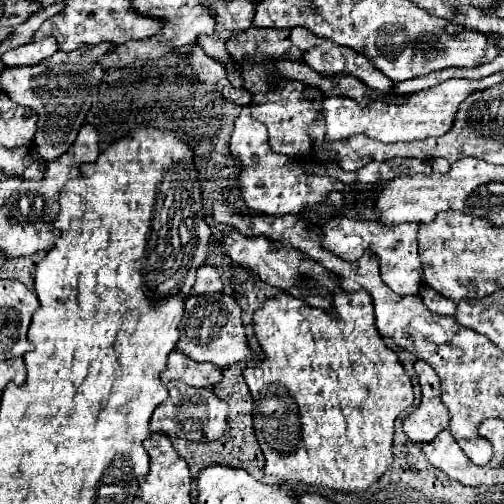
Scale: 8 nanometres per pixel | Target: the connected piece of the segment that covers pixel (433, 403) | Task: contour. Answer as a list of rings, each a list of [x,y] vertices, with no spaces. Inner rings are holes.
[[[416,360],[414,370],[420,378],[422,402],[418,410],[404,418],[404,432],[412,442],[424,444],[432,442],[438,432],[448,428],[450,414],[440,398],[440,380],[434,368],[424,360]]]

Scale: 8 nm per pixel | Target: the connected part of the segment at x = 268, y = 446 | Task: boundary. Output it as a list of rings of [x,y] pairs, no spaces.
[[[286,292],[266,300],[262,308],[256,310],[254,314],[254,332],[256,338],[266,354],[264,362],[260,362],[258,366],[248,366],[244,368],[244,378],[246,384],[252,392],[254,398],[254,432],[258,438],[258,444],[264,452],[266,458],[266,466],[264,466],[264,474],[278,478],[282,482],[300,482],[300,484],[310,484],[316,488],[338,488],[338,492],[366,492],[374,482],[380,480],[380,476],[392,466],[392,436],[394,436],[394,422],[400,416],[400,412],[404,412],[406,408],[412,406],[414,402],[414,394],[412,394],[412,382],[408,378],[408,374],[404,372],[398,356],[394,350],[390,350],[380,332],[376,330],[374,324],[374,312],[372,312],[372,298],[366,292],[342,292],[340,296],[336,296],[336,312],[338,318],[328,318],[328,314],[324,310],[316,310],[308,304],[304,304],[304,300],[288,296]]]

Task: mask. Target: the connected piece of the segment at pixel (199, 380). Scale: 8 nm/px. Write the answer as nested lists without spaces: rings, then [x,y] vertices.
[[[174,350],[168,356],[168,366],[162,372],[160,380],[164,384],[168,384],[172,380],[180,380],[194,388],[206,388],[206,386],[214,386],[222,380],[222,370],[218,370],[214,364],[200,364],[200,362],[192,360],[190,356],[182,354],[180,350]]]

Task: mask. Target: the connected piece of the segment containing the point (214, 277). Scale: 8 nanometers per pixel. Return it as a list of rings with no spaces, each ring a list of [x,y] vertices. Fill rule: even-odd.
[[[204,264],[198,272],[196,272],[196,284],[192,288],[192,294],[212,294],[212,292],[220,292],[222,290],[222,280],[220,274]]]

